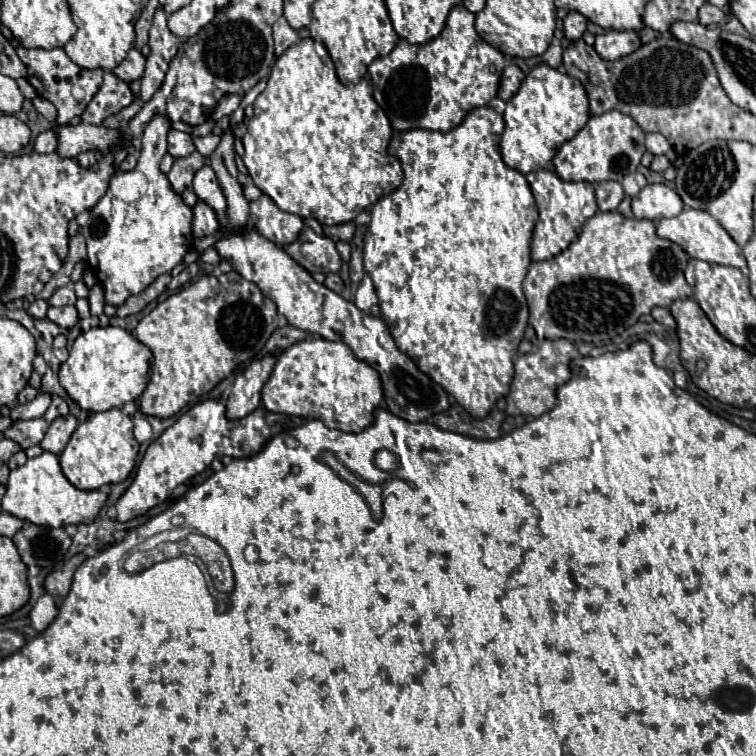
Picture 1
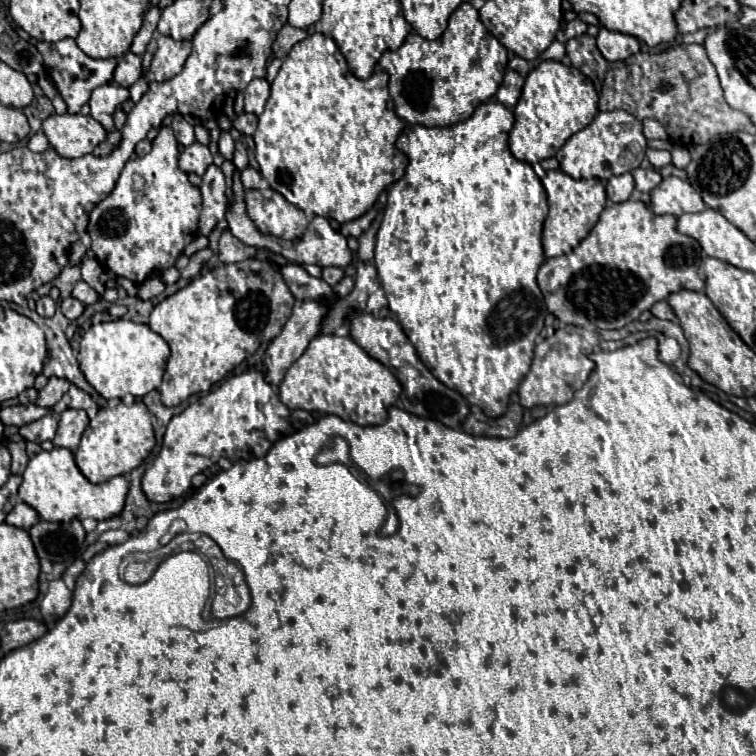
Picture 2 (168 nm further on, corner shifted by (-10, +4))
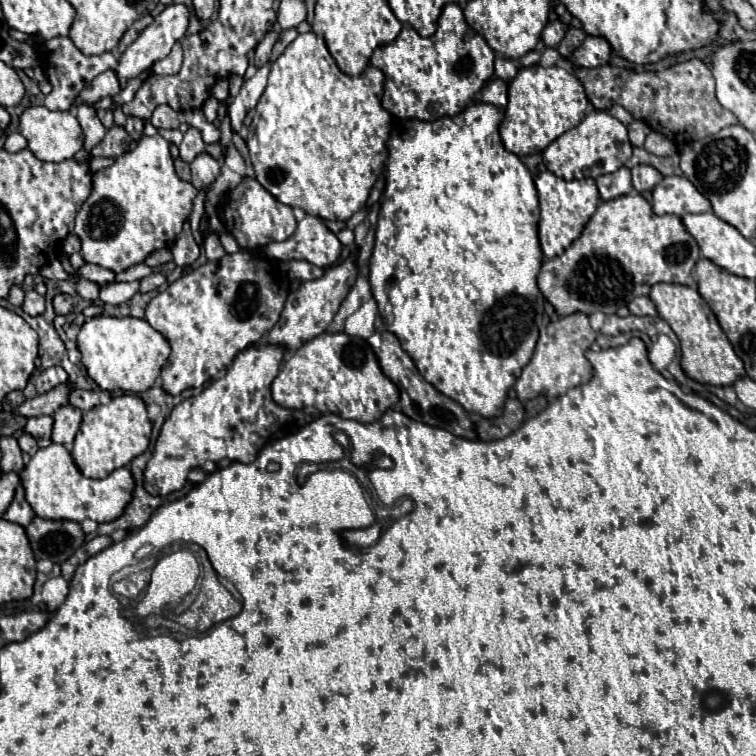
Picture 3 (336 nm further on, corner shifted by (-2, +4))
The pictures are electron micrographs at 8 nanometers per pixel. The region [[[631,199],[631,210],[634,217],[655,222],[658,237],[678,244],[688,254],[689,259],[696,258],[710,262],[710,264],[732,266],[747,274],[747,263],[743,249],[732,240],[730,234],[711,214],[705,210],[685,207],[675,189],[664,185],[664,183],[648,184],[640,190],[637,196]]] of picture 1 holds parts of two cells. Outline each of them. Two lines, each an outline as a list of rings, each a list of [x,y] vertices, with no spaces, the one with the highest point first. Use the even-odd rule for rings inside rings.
[[[664,183],[648,184],[631,199],[634,217],[652,220],[655,223],[663,218],[678,216],[685,207],[675,189]]]
[[[684,207],[678,216],[663,218],[655,225],[658,237],[678,244],[688,254],[689,259],[696,258],[710,262],[710,264],[732,266],[747,274],[747,263],[743,249],[732,240],[730,234],[724,230],[720,222],[705,210]]]

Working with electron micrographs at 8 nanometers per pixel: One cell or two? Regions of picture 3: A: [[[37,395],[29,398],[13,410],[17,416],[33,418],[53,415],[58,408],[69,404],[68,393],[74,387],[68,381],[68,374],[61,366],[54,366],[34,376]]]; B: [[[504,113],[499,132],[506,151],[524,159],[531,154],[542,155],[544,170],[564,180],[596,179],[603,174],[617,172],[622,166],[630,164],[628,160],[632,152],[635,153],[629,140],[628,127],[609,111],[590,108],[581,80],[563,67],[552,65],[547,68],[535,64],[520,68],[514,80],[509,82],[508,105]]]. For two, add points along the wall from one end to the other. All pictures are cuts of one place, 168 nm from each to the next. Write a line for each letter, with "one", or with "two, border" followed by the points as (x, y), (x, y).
A: two, border (68, 383), (62, 383), (49, 391), (37, 395)
B: two, border (590, 108), (576, 125), (556, 137), (542, 151), (542, 154)

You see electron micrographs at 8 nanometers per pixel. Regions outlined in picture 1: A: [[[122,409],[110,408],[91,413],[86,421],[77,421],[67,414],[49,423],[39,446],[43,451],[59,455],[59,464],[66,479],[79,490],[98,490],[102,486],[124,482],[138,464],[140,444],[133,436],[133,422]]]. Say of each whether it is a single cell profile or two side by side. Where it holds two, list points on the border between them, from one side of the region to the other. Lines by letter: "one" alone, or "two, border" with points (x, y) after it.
A: two, border (80, 422), (71, 433), (59, 455)

